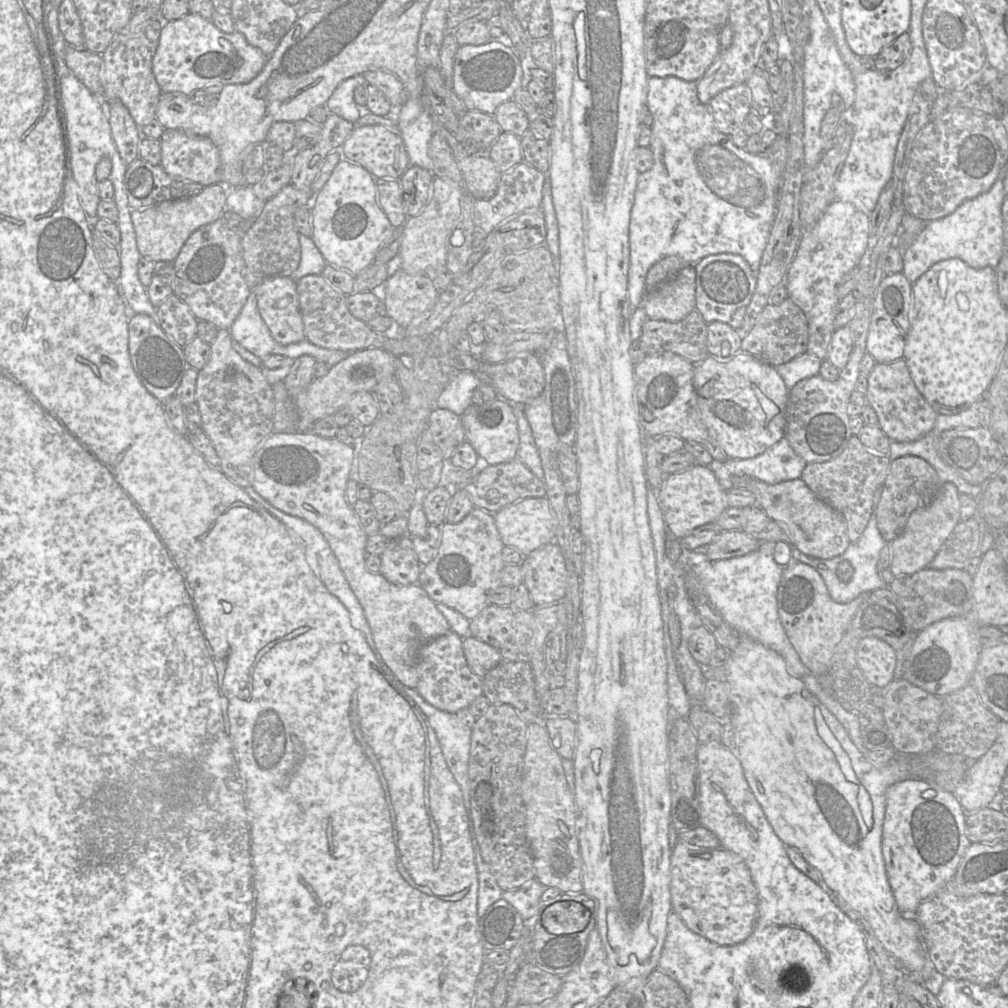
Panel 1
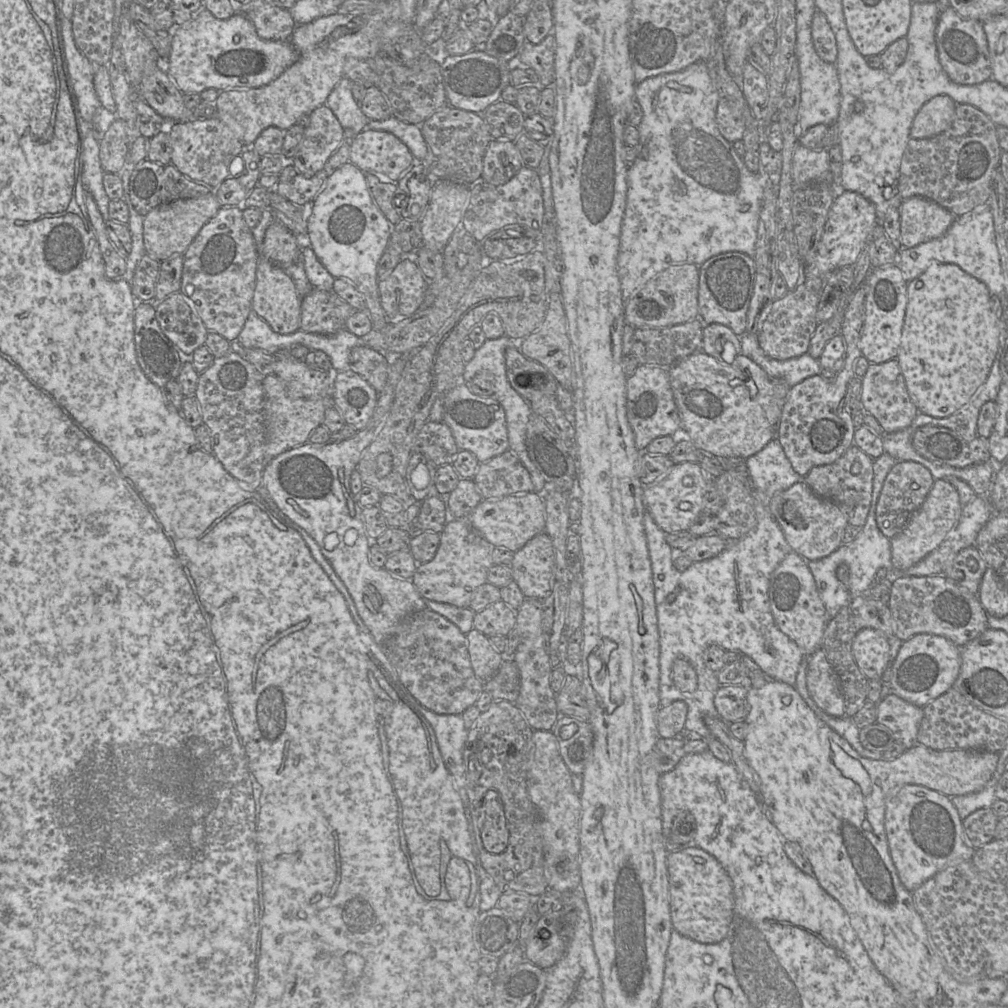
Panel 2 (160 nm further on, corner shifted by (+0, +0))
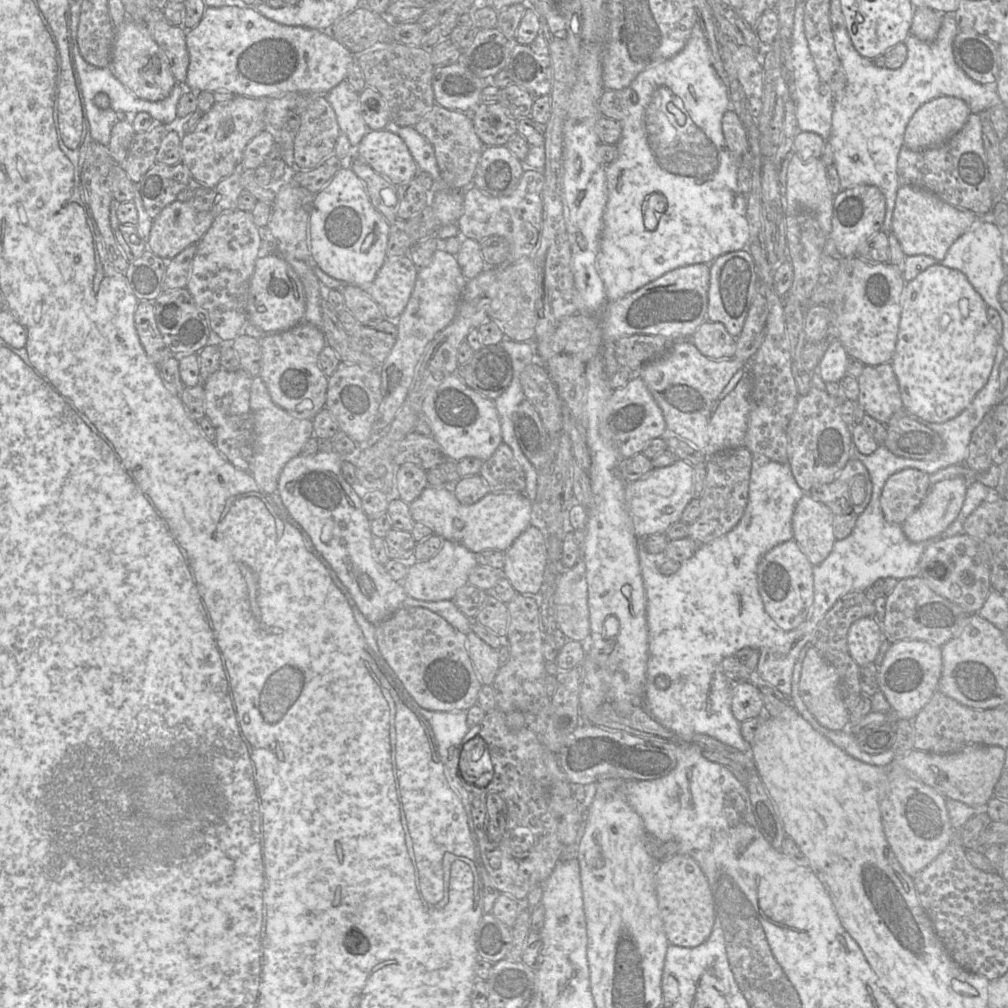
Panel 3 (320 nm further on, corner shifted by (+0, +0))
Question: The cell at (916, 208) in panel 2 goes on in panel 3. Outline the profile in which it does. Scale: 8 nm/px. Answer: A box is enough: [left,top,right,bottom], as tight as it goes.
[892,185,989,262]

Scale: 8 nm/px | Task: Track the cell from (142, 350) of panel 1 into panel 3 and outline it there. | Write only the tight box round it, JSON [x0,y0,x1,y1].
[134,301,173,364]

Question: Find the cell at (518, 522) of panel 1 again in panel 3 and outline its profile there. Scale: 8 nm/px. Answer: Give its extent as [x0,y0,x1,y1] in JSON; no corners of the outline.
[409,485,533,554]

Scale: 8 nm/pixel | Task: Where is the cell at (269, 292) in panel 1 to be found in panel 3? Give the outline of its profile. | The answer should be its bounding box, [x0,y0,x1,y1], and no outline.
[248,254,305,333]

